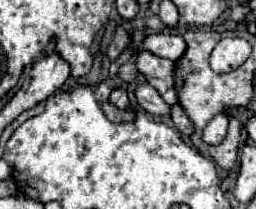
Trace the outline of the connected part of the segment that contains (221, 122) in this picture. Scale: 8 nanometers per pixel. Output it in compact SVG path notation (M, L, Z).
M217 115L217 117L207 125L203 139L205 139L207 143L211 143L211 145L221 143L223 137L225 137L225 133L227 133L227 123L229 123L229 121L227 121L225 115Z

